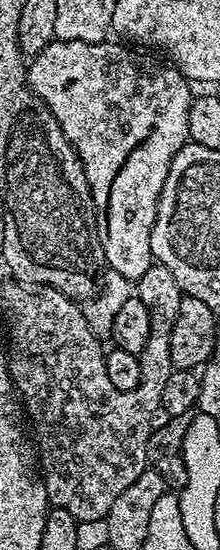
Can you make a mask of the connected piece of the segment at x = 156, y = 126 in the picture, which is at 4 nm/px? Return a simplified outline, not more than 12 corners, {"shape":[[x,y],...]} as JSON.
{"shape":[[54,41],[28,88],[80,158],[103,262],[154,264],[194,91],[112,42]]}

